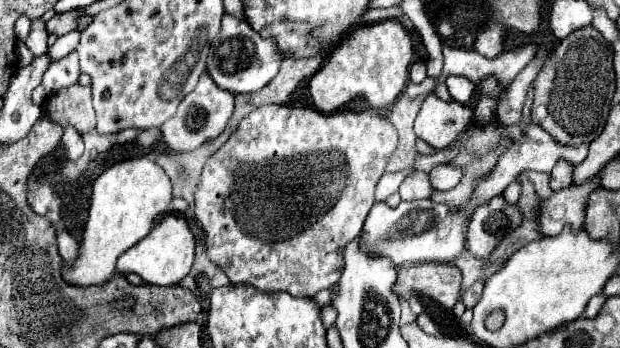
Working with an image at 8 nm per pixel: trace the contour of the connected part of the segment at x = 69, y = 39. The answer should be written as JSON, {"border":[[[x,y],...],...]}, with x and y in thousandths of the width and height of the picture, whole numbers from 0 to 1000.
{"border":[[[111,89],[108,101],[92,106],[89,129],[79,135],[79,164],[82,164],[82,175],[92,175],[92,170],[105,164],[108,152],[121,147],[124,124],[127,124],[127,89]]]}

